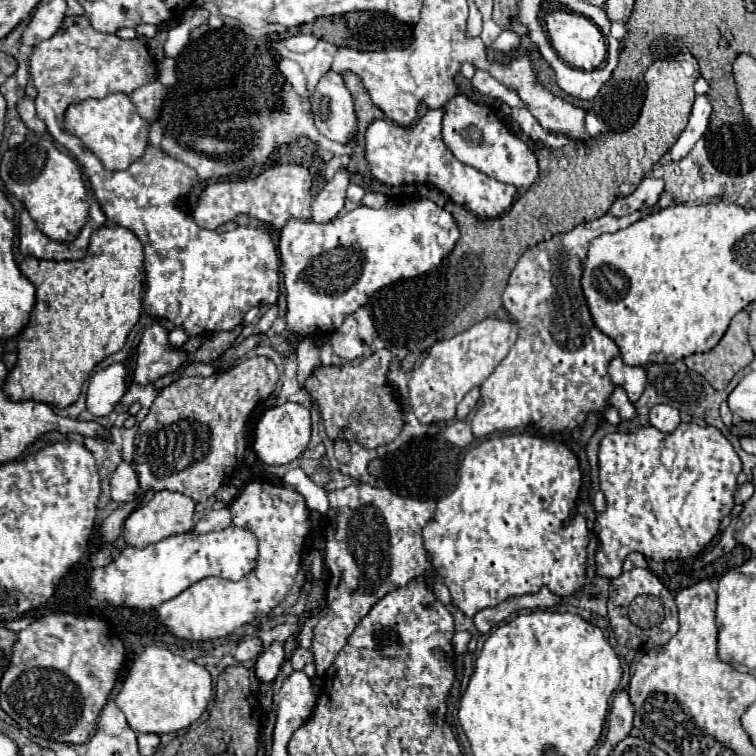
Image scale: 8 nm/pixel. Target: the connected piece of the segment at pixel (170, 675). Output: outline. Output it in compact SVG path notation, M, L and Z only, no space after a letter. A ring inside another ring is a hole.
M147 646L131 664L129 674L123 682L115 704L125 714L127 724L135 732L153 732L153 734L171 734L189 728L199 716L207 710L207 704L213 694L213 684L209 672L185 660L167 648Z

